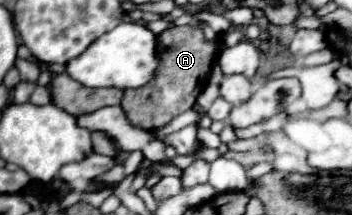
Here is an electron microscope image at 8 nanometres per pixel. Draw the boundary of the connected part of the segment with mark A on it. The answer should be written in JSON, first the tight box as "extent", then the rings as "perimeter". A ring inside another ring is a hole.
{"extent":[127,27,217,129],"perimeter":[[[175,27],[159,35],[159,51],[163,51],[163,59],[159,65],[159,71],[155,79],[137,91],[129,91],[129,107],[127,113],[135,121],[135,115],[145,115],[145,125],[133,123],[133,127],[139,129],[155,129],[165,123],[169,123],[175,115],[187,111],[199,97],[199,93],[207,87],[209,71],[215,61],[213,55],[217,55],[217,41],[207,43],[203,37],[203,31],[197,27]],[[137,105],[137,107],[135,107]]]}

